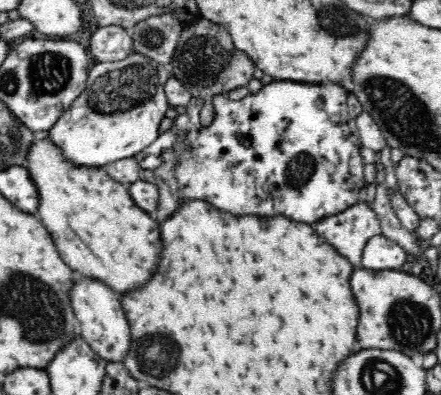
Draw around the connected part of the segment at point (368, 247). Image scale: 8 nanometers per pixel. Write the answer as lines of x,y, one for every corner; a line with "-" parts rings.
382,233
374,234
367,240
360,253
361,268
370,270
394,270
401,268
405,262
405,251

